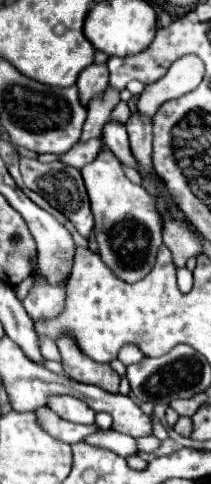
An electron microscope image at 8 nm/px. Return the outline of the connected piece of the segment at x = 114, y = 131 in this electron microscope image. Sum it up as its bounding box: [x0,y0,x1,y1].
[102,122,140,170]

